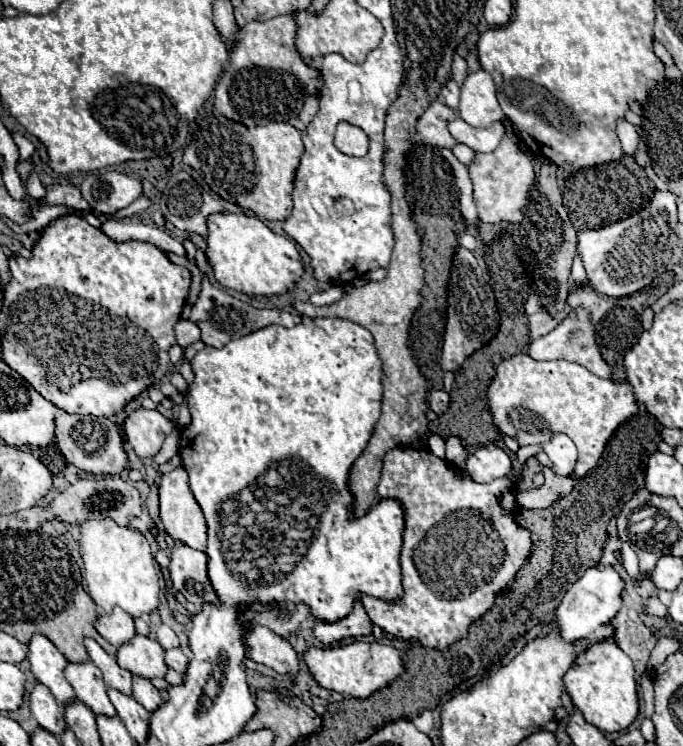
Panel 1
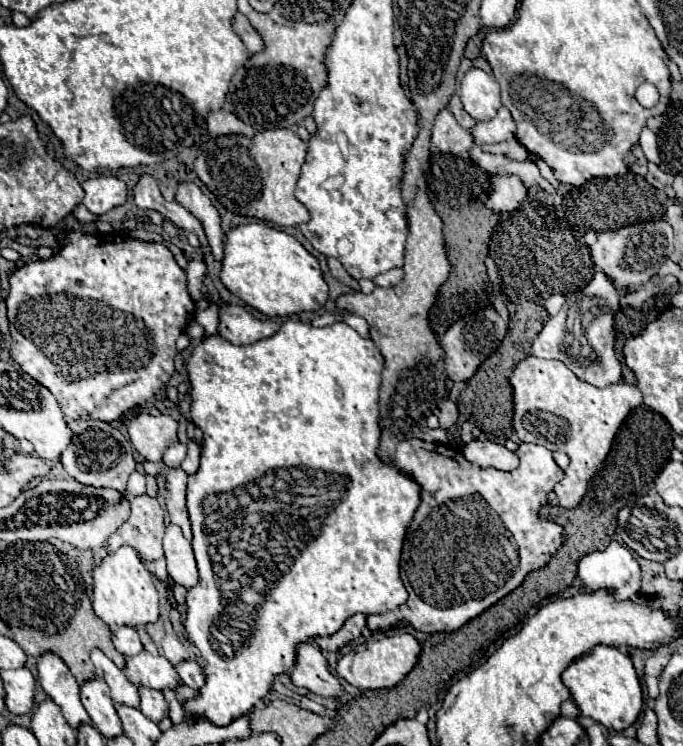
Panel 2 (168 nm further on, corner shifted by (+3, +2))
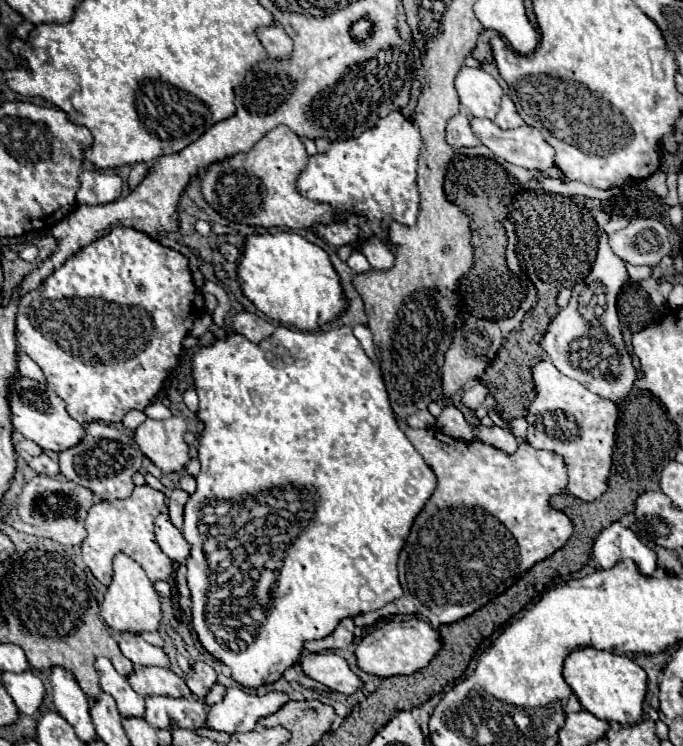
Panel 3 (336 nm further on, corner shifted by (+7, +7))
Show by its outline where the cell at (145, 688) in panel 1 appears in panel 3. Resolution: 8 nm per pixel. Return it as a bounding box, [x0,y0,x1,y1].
[144,696,208,730]

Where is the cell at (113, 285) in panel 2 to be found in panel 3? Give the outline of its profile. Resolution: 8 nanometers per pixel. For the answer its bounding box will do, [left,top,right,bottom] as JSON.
[16,226,204,424]

